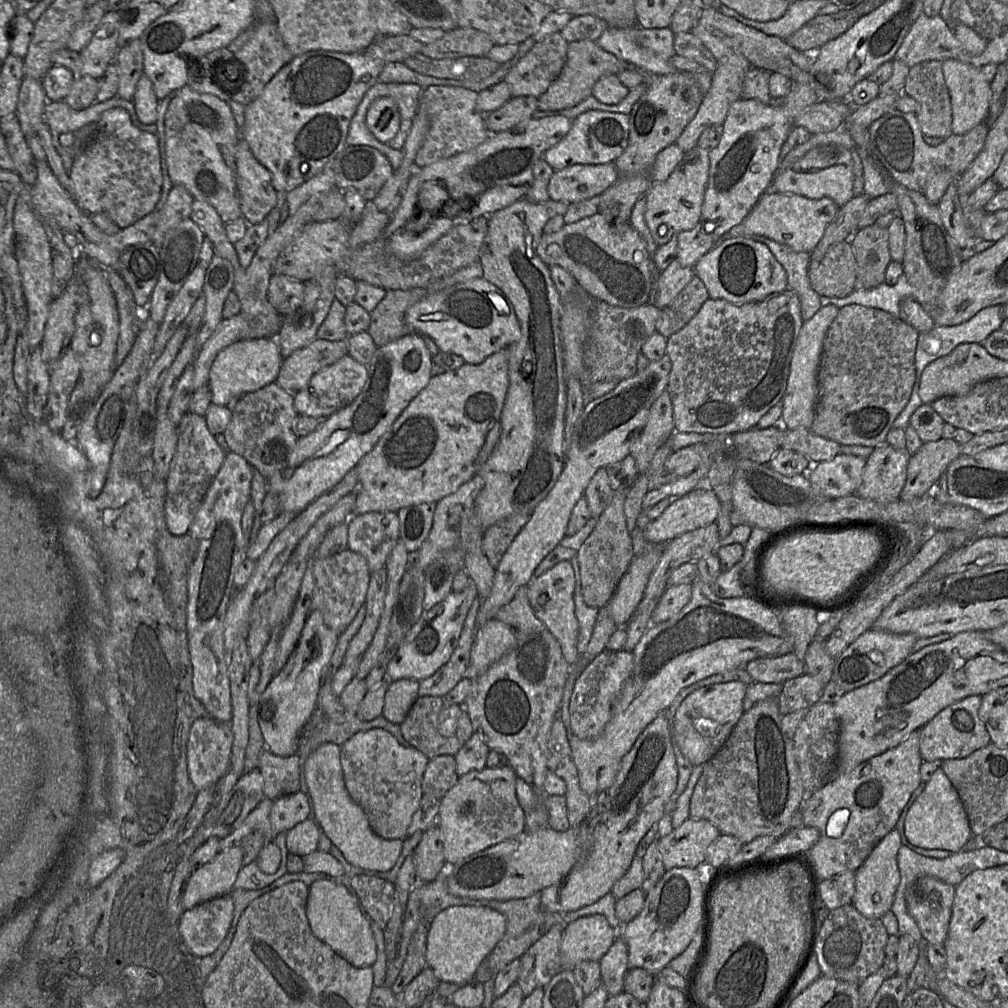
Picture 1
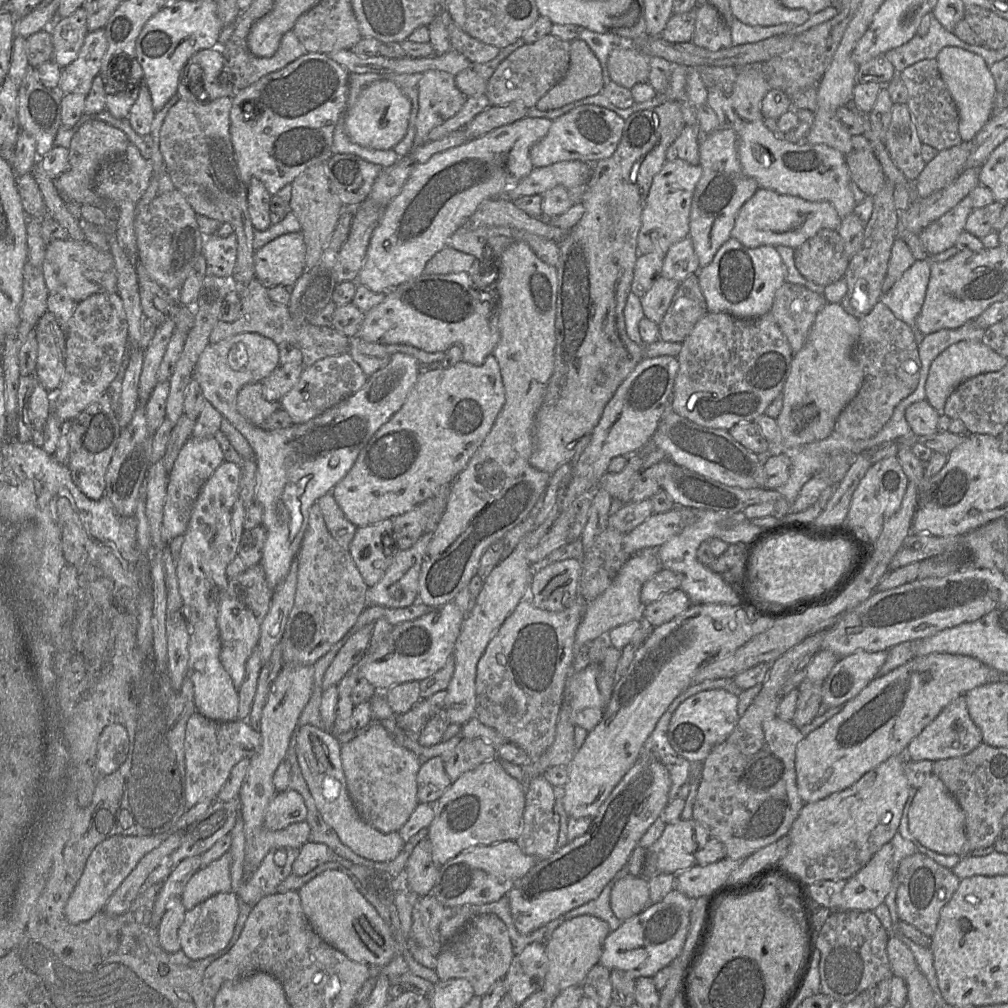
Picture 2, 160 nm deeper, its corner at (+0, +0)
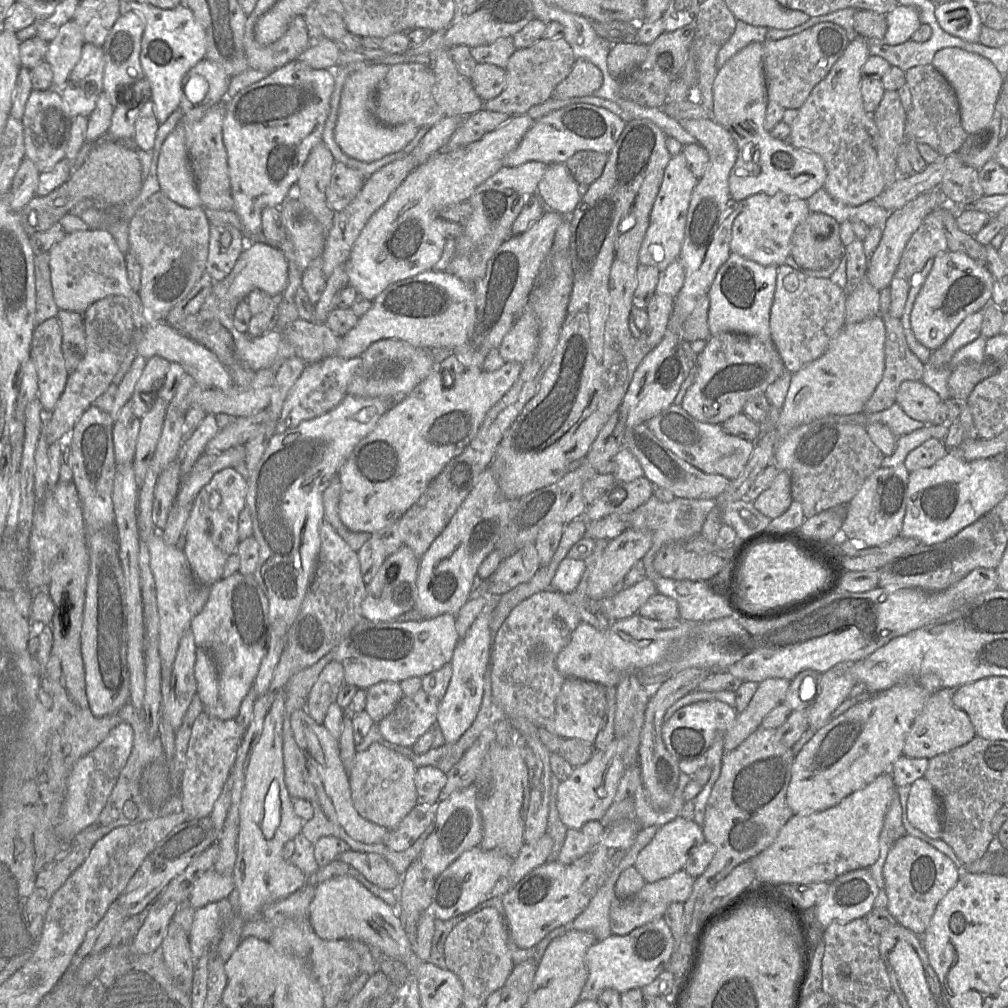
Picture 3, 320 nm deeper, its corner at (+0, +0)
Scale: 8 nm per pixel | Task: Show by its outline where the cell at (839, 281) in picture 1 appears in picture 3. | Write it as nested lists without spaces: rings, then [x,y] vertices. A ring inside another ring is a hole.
[[[810,212],[793,232],[790,255],[795,262],[807,269],[821,270],[829,266],[836,258],[844,256],[845,246],[841,242],[840,224],[831,216]]]

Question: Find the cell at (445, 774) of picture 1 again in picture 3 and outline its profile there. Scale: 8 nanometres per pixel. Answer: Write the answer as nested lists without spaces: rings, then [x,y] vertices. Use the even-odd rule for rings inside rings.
[[[436,767],[417,768],[415,775],[416,800],[419,807],[436,807],[447,775]]]

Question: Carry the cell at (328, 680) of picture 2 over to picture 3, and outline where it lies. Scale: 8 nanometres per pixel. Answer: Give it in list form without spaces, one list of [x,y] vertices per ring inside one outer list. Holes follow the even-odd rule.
[[[331,661],[314,683],[306,702],[306,711],[319,724],[323,724],[329,706],[345,684],[344,669],[341,663]]]

